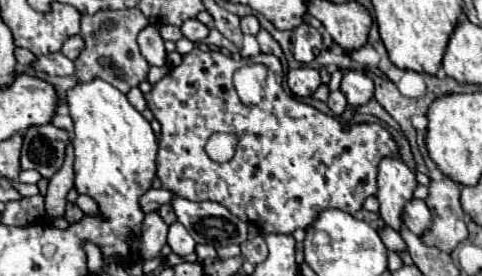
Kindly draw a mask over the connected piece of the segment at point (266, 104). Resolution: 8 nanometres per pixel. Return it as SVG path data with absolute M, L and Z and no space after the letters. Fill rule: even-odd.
M195 47L183 55L183 63L171 69L159 83L145 93L147 107L161 123L161 141L157 153L157 177L163 189L181 195L189 201L217 201L243 221L255 221L263 233L291 235L295 229L305 229L313 223L313 215L321 207L335 207L347 213L357 213L369 195L377 193L377 159L381 155L397 157L397 145L391 135L377 123L353 125L345 131L333 117L323 115L311 105L297 101L283 91L283 67L275 55L257 55L249 59L231 59L221 51L201 51ZM243 63L265 63L267 83L259 105L243 105L235 97L233 73ZM213 133L231 133L237 137L237 149L231 161L217 163L205 153L205 143Z

